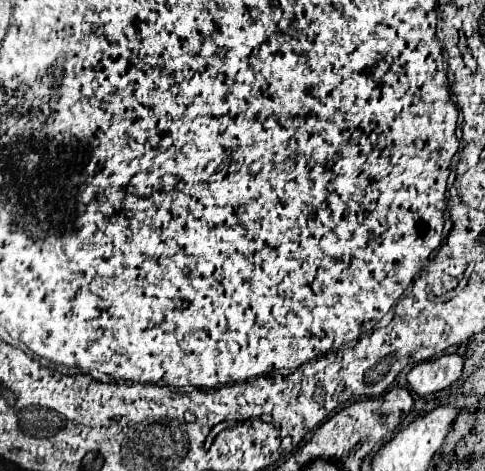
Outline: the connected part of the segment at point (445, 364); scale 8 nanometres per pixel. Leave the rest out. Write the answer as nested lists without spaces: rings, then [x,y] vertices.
[[[443,355],[415,365],[407,373],[407,381],[417,395],[429,395],[449,387],[461,375],[461,371],[463,371],[461,355]]]

